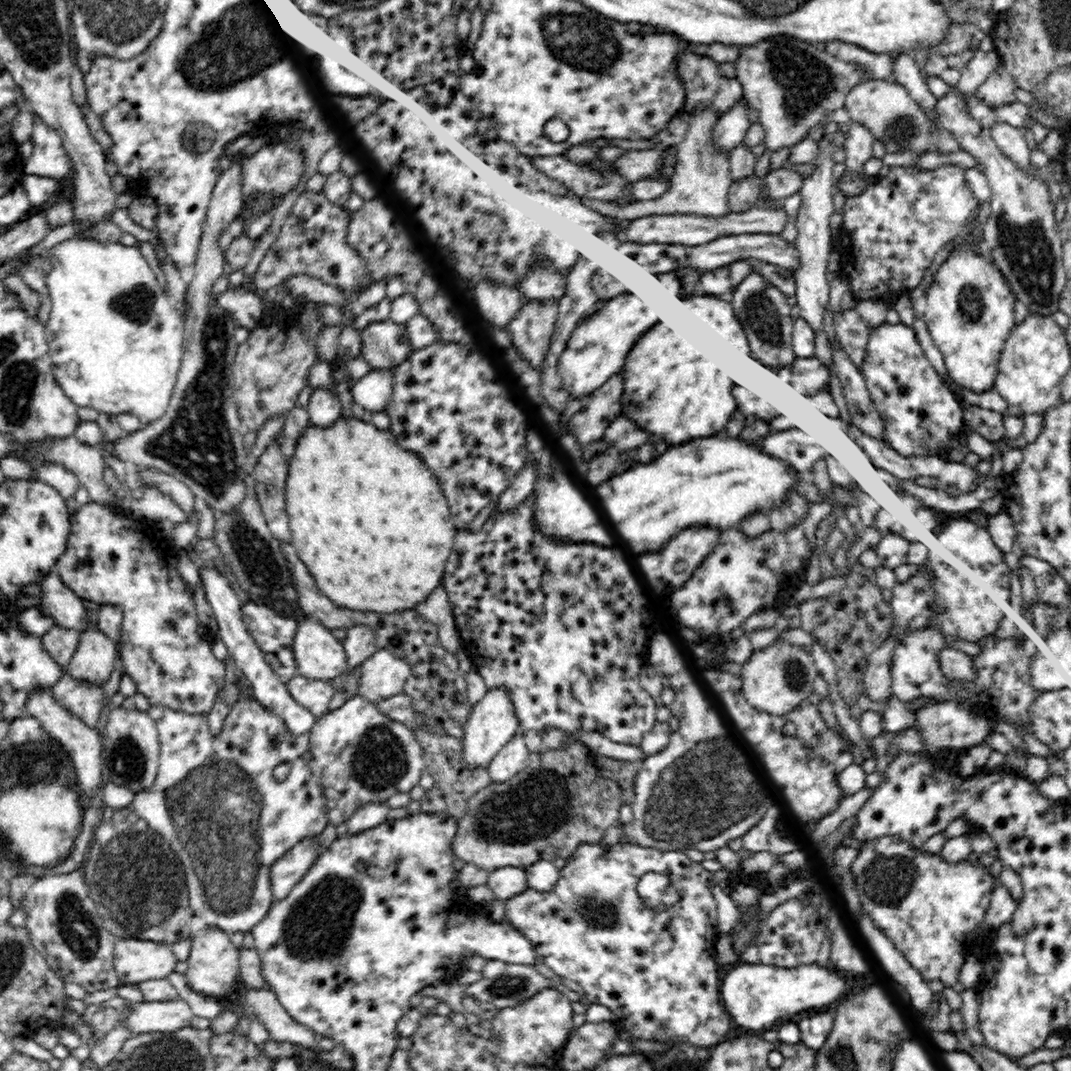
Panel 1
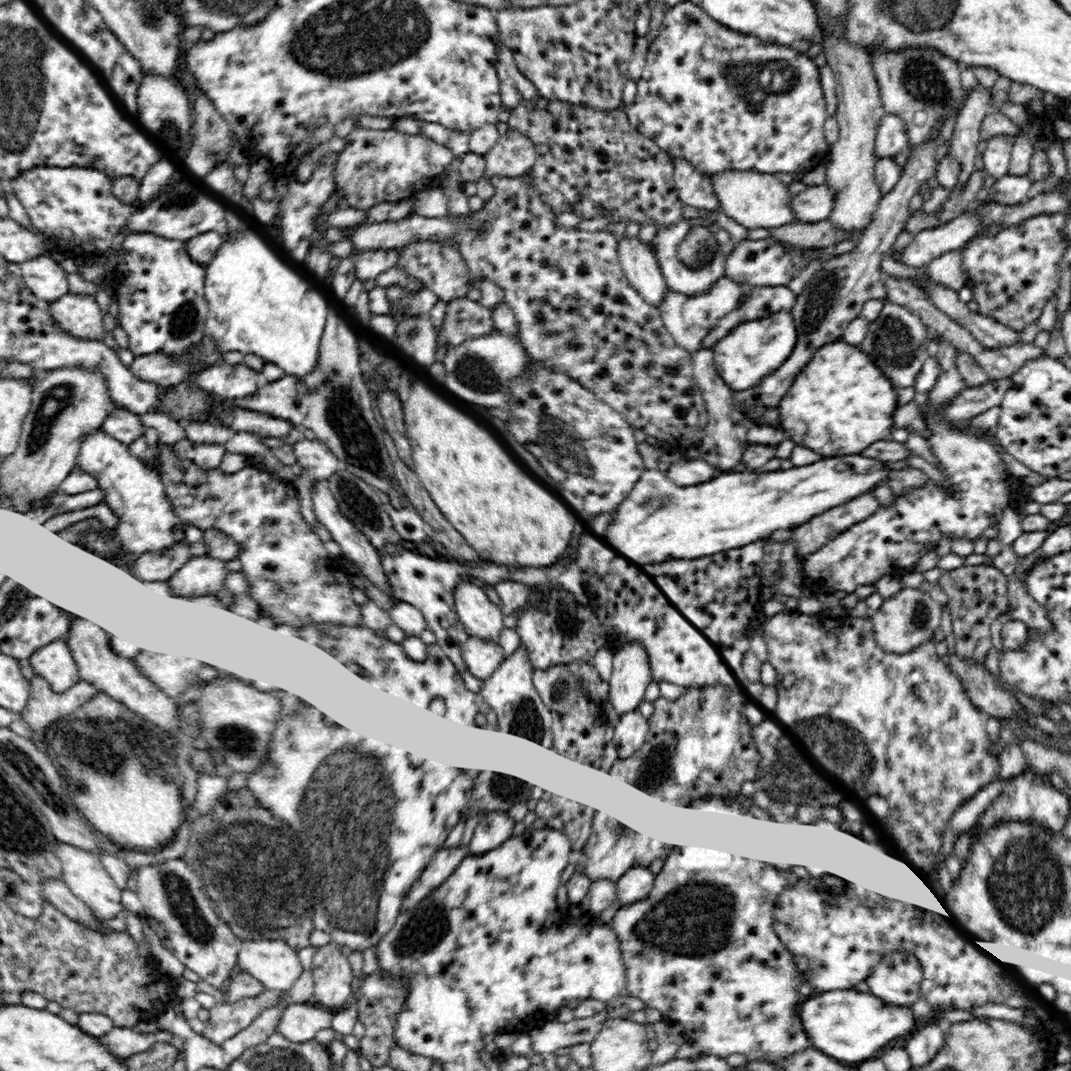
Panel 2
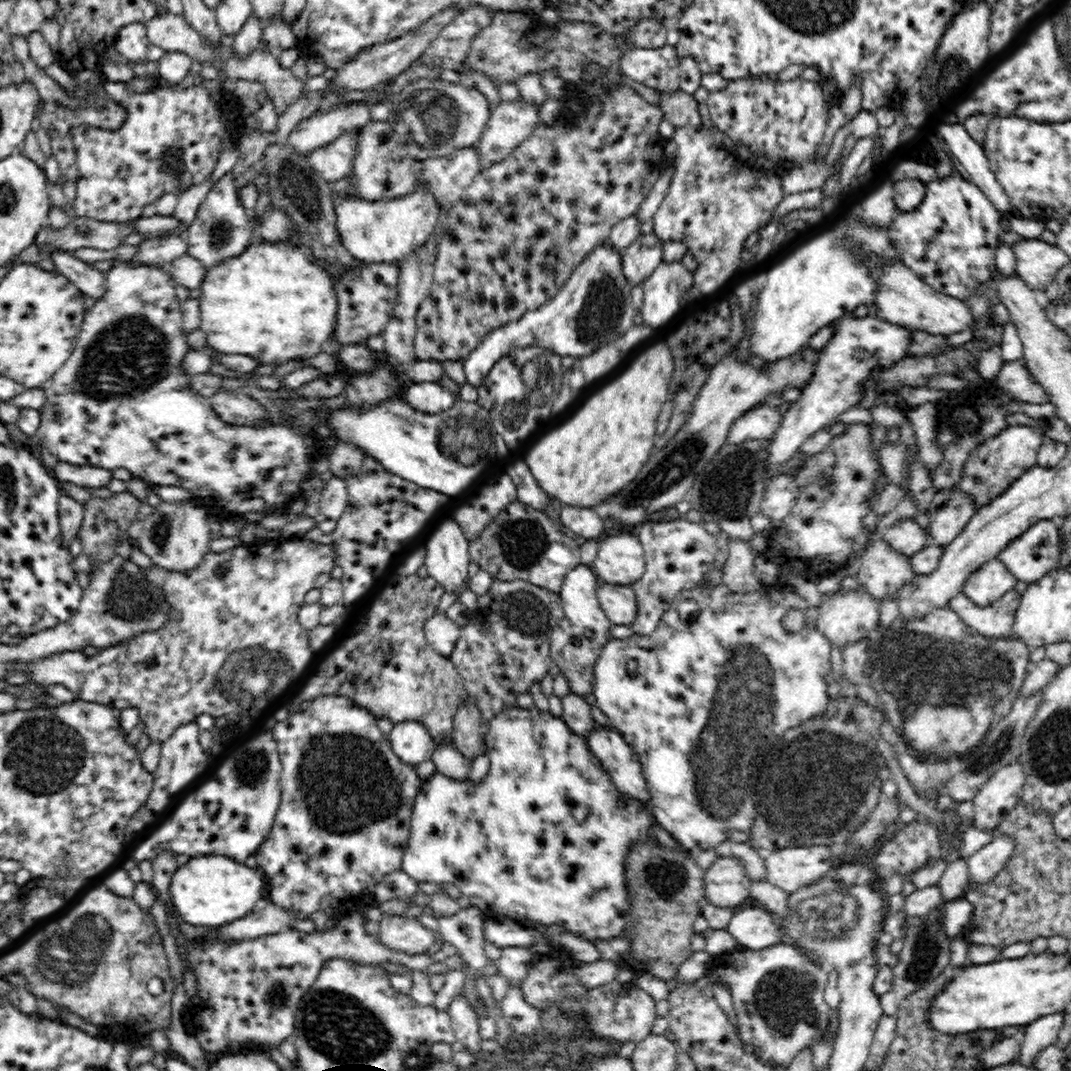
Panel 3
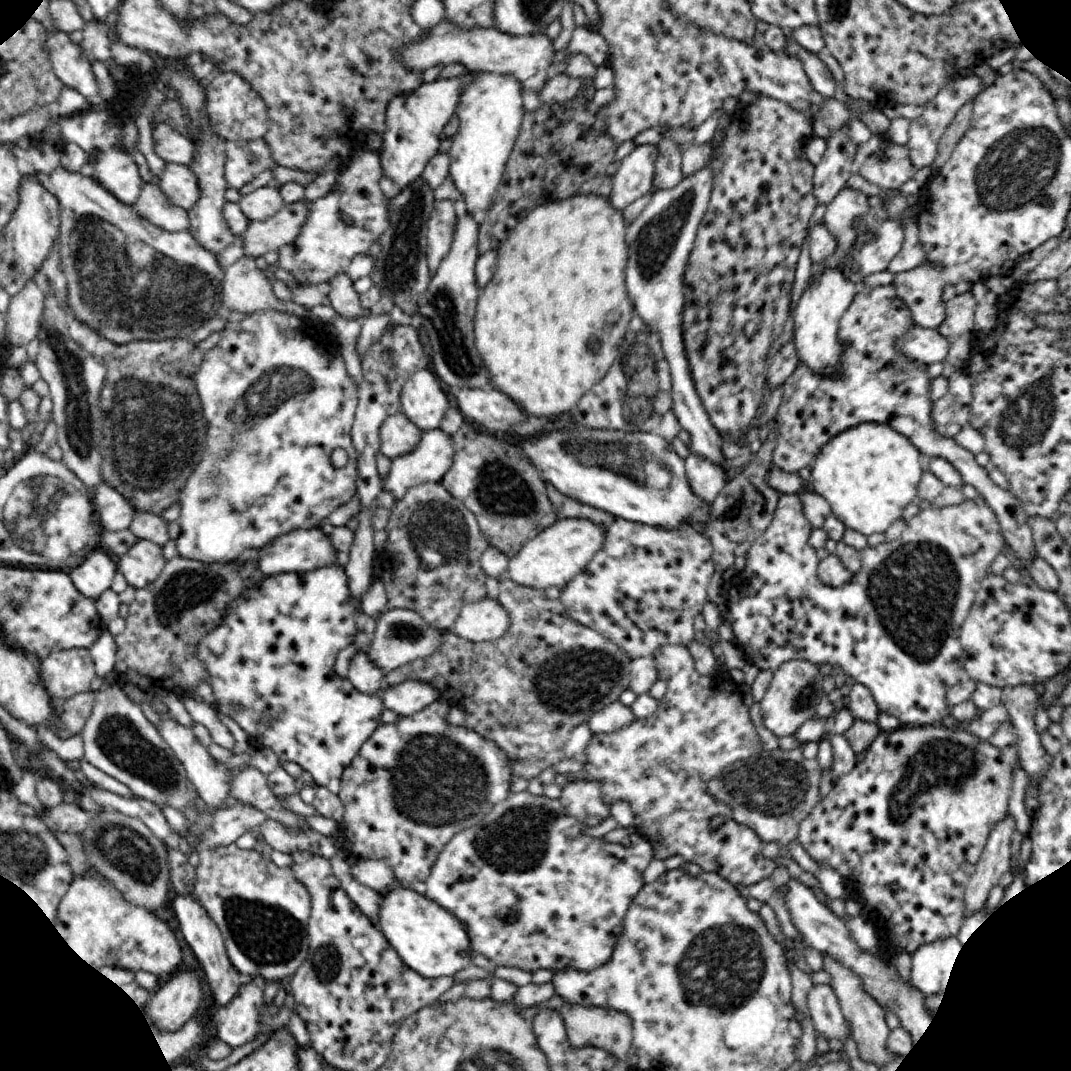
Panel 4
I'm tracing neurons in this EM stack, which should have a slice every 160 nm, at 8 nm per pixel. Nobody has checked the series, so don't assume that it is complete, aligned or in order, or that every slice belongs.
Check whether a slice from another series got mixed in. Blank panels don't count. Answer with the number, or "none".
none

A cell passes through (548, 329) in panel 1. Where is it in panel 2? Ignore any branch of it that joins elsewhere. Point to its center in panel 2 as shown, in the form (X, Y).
(691, 319)

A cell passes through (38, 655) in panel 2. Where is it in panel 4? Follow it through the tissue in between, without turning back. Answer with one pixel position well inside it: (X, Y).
(179, 184)

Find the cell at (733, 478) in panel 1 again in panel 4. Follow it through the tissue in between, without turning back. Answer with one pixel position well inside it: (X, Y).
(642, 478)

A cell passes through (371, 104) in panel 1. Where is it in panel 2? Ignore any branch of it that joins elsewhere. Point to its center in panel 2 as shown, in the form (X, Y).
(514, 87)

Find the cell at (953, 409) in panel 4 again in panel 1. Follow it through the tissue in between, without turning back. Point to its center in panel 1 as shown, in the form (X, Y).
(764, 311)

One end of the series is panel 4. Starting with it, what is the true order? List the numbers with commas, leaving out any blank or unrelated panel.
4, 3, 2, 1

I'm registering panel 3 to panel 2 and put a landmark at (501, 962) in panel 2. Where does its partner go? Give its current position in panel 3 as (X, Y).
(541, 856)

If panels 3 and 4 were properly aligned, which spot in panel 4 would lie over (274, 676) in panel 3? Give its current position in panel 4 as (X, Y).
(612, 768)

